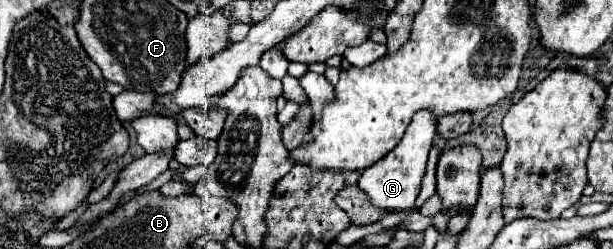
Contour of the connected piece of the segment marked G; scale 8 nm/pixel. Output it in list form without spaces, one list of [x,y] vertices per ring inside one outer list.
[[[420,110],[418,114],[414,114],[400,144],[382,160],[378,160],[376,164],[372,164],[362,172],[358,186],[364,190],[364,194],[374,206],[386,212],[406,212],[414,208],[414,200],[420,192],[420,182],[424,176],[424,168],[434,136],[436,136],[436,120],[428,110]]]

